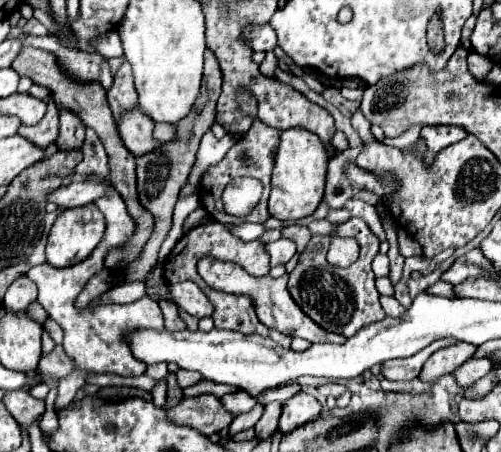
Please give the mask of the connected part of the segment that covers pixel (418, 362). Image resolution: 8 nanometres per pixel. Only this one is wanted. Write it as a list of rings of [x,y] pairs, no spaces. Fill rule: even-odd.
[[[440,339],[440,341],[434,341],[430,347],[422,349],[420,353],[414,353],[412,357],[386,361],[386,363],[382,365],[382,373],[384,373],[386,379],[402,379],[402,381],[406,381],[406,379],[414,379],[414,377],[420,375],[422,365],[426,363],[426,359],[428,359],[434,351],[438,351],[438,349],[442,349],[442,347],[448,347],[448,345],[452,345],[452,343],[456,343],[456,341]]]

